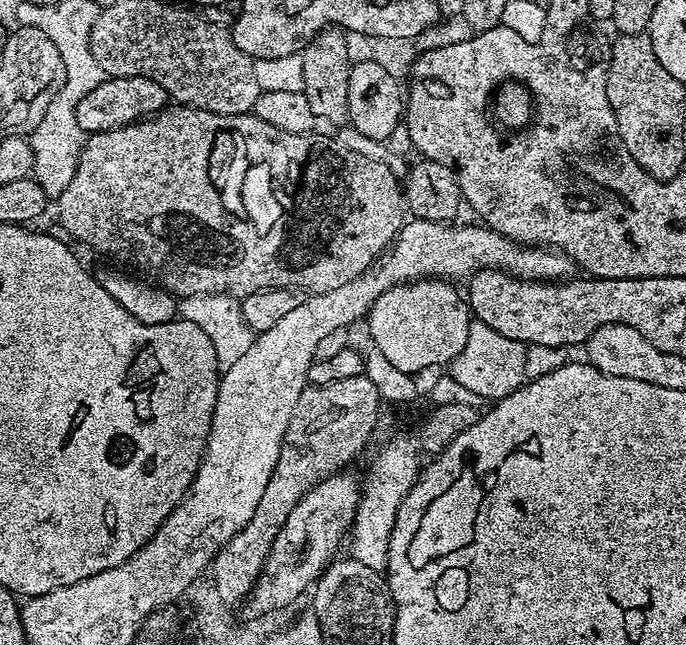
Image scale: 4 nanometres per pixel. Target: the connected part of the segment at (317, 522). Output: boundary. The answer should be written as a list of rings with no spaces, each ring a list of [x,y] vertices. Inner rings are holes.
[[[348,474],[327,476],[301,498],[290,510],[286,526],[278,530],[274,546],[260,571],[260,577],[246,601],[249,617],[264,616],[290,606],[299,596],[315,585],[318,577],[337,559],[340,543],[345,543],[352,523],[356,520],[356,506],[360,501],[362,484]]]

